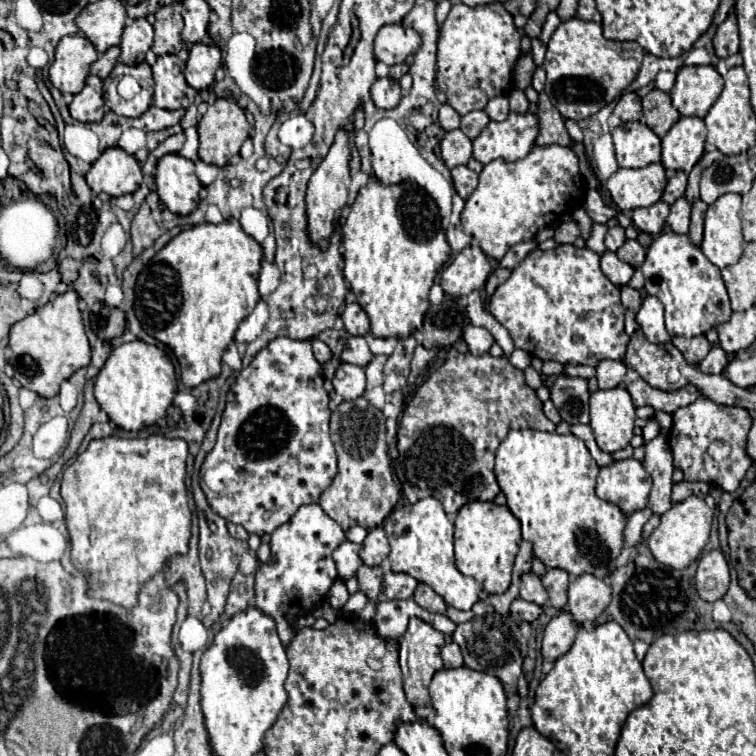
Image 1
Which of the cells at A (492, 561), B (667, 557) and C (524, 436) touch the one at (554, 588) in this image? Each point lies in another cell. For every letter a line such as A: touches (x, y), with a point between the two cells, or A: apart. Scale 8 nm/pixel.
A: apart
B: apart
C: touches (561, 569)

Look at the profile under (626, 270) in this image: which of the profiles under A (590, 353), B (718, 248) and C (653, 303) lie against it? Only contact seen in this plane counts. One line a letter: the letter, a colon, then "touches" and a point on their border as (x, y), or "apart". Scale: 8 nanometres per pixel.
A: touches (607, 276)
B: apart
C: apart

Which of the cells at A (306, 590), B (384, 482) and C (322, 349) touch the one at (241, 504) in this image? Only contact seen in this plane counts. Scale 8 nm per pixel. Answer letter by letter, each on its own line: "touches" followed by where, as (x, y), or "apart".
A: touches (291, 516)
B: touches (335, 455)
C: touches (314, 355)

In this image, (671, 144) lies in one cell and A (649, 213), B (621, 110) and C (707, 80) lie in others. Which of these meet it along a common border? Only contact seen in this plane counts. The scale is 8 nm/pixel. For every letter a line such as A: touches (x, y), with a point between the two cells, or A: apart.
A: apart
B: apart
C: touches (692, 115)

